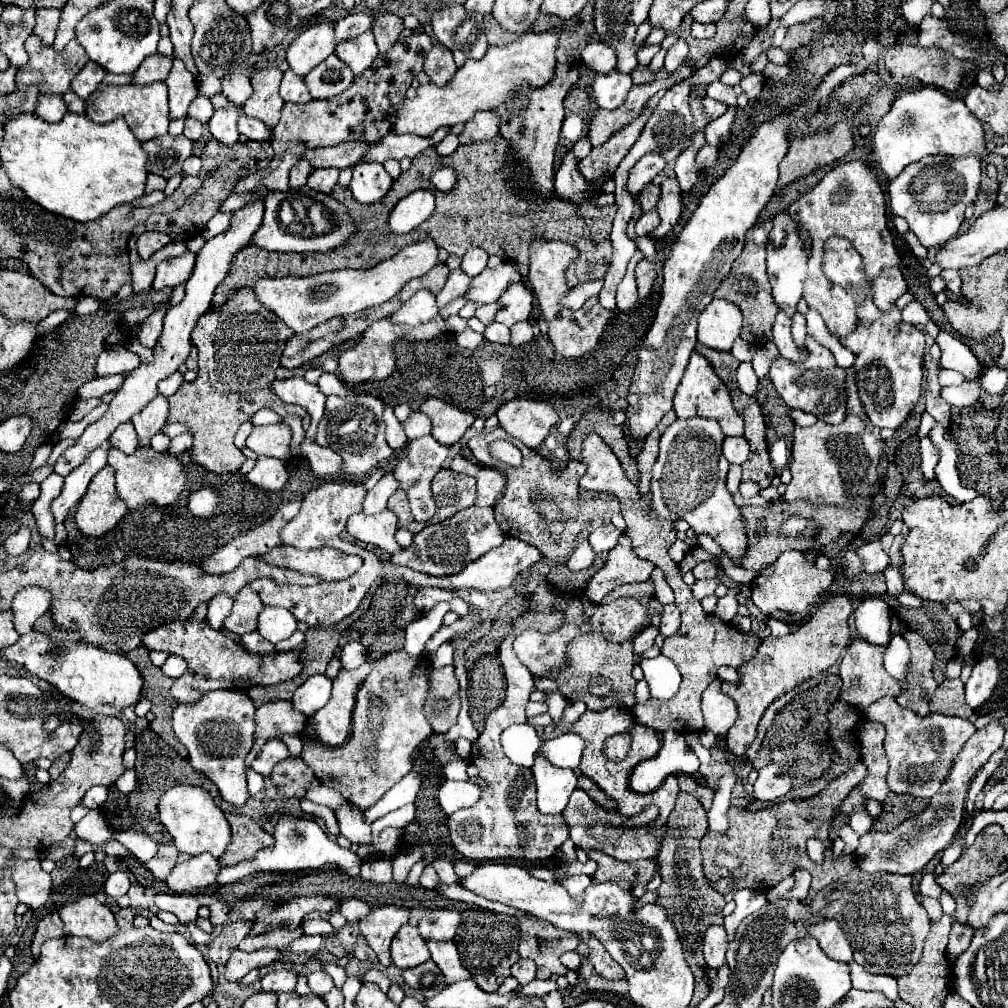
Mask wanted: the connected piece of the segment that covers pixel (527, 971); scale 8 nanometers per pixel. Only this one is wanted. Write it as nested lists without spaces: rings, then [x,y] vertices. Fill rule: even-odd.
[[[518,959],[512,965],[512,977],[518,979],[518,983],[522,987],[528,985],[536,977],[536,965],[534,965],[534,961],[530,961],[530,959]]]

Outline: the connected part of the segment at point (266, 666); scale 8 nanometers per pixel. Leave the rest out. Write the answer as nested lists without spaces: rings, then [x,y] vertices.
[[[190,619],[188,623],[168,623],[158,629],[152,629],[144,635],[144,647],[150,651],[168,651],[172,655],[180,655],[188,661],[190,671],[176,679],[174,683],[174,699],[180,703],[192,703],[202,697],[206,691],[214,689],[250,689],[254,685],[276,685],[282,681],[288,681],[296,677],[302,671],[300,653],[298,651],[286,651],[286,653],[272,653],[272,655],[256,655],[246,653],[246,649],[238,647],[234,639],[230,639],[224,631],[214,631],[206,621],[196,623]]]

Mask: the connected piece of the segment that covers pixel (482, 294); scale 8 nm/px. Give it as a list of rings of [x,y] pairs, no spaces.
[[[504,261],[502,265],[498,265],[494,269],[486,269],[478,277],[472,279],[472,283],[466,291],[466,299],[476,305],[494,303],[494,301],[498,301],[498,297],[506,289],[506,285],[510,285],[510,281],[518,281],[518,275],[520,273],[508,261]]]

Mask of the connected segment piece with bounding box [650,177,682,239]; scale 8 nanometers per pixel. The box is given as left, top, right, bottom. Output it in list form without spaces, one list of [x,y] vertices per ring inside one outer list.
[[[670,177],[662,183],[662,197],[658,201],[656,211],[658,211],[662,221],[650,237],[652,239],[662,239],[662,237],[668,235],[668,231],[672,231],[676,227],[680,211],[682,211],[682,191],[680,191],[680,185],[678,185],[676,177]]]

